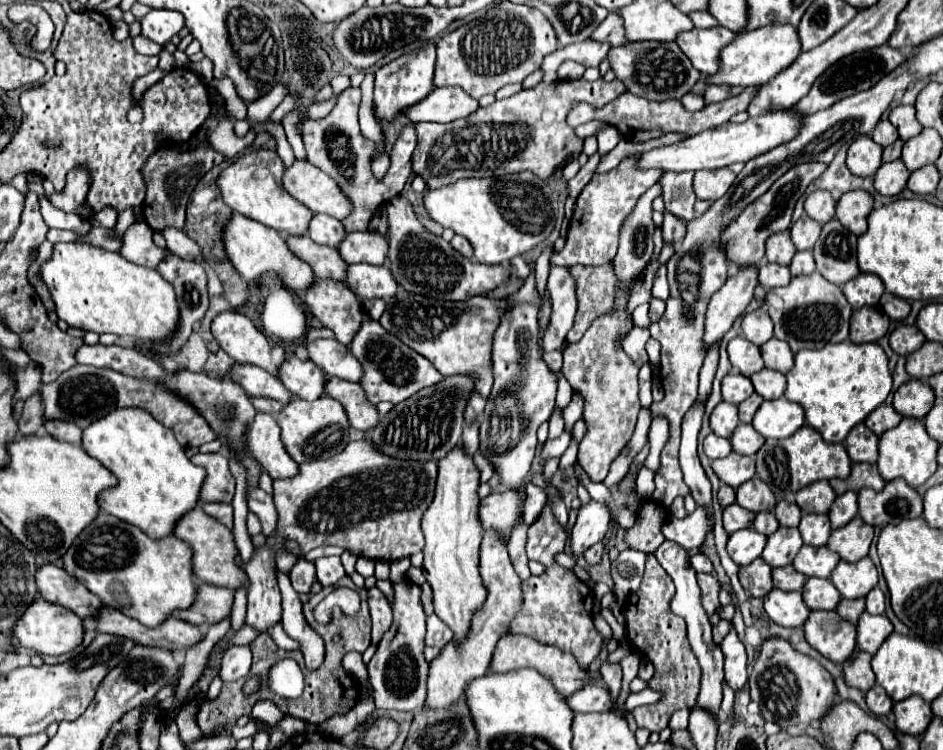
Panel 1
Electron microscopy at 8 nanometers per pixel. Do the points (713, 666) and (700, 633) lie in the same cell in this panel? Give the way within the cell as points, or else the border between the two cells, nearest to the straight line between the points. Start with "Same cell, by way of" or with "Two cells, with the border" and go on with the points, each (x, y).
Same cell, by way of (702, 655)

